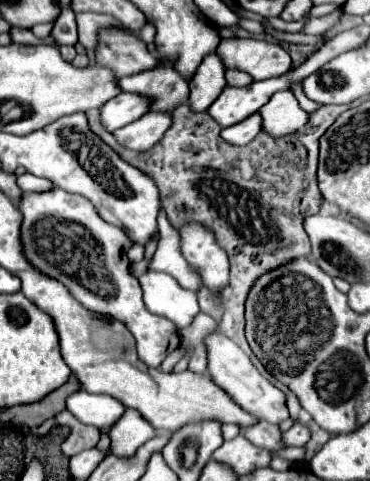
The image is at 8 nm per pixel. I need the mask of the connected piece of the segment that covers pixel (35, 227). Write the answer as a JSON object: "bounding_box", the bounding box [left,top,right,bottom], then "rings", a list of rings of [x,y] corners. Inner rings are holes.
{"bounding_box":[19,189,179,367],"rings":[[[63,189],[43,193],[25,193],[19,201],[23,215],[21,245],[27,261],[43,275],[63,283],[69,293],[89,311],[121,321],[135,337],[137,357],[147,367],[159,367],[171,351],[179,347],[179,335],[173,321],[153,315],[145,303],[137,277],[131,273],[129,259],[123,261],[123,251],[133,243],[127,233],[103,221],[89,199]]]}

